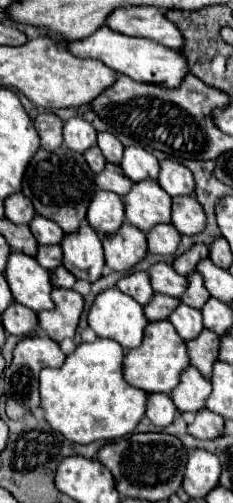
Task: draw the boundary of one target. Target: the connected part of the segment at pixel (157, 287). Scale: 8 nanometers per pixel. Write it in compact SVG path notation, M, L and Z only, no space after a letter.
M153 264L151 266L151 284L153 284L153 290L159 292L159 294L167 294L167 296L175 296L175 298L181 298L181 294L185 292L185 288L189 286L187 278L177 274L173 266L169 264Z

